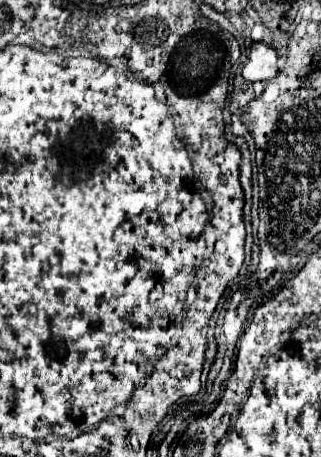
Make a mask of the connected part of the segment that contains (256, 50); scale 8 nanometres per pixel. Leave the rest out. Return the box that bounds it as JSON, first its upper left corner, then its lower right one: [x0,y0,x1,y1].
[242,42,278,82]

